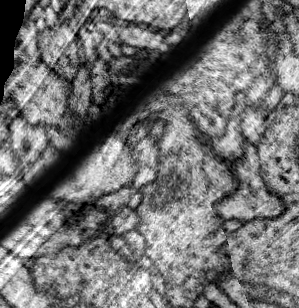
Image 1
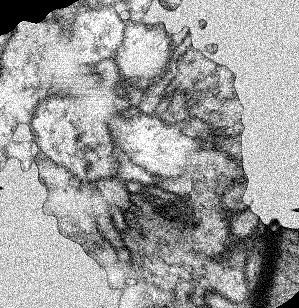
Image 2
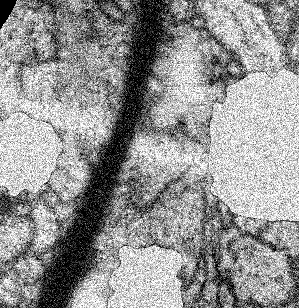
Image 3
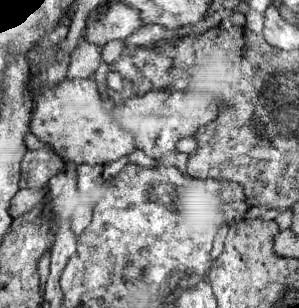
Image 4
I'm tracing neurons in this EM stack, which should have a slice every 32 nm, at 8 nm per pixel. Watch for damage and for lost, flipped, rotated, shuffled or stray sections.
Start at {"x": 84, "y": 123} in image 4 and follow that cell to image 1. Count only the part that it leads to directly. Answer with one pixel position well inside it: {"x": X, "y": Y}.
{"x": 30, "y": 230}

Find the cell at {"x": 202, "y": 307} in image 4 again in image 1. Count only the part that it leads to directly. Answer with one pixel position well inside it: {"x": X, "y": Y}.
{"x": 253, "y": 202}

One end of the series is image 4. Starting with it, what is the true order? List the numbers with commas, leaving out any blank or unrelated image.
4, 3, 2, 1

